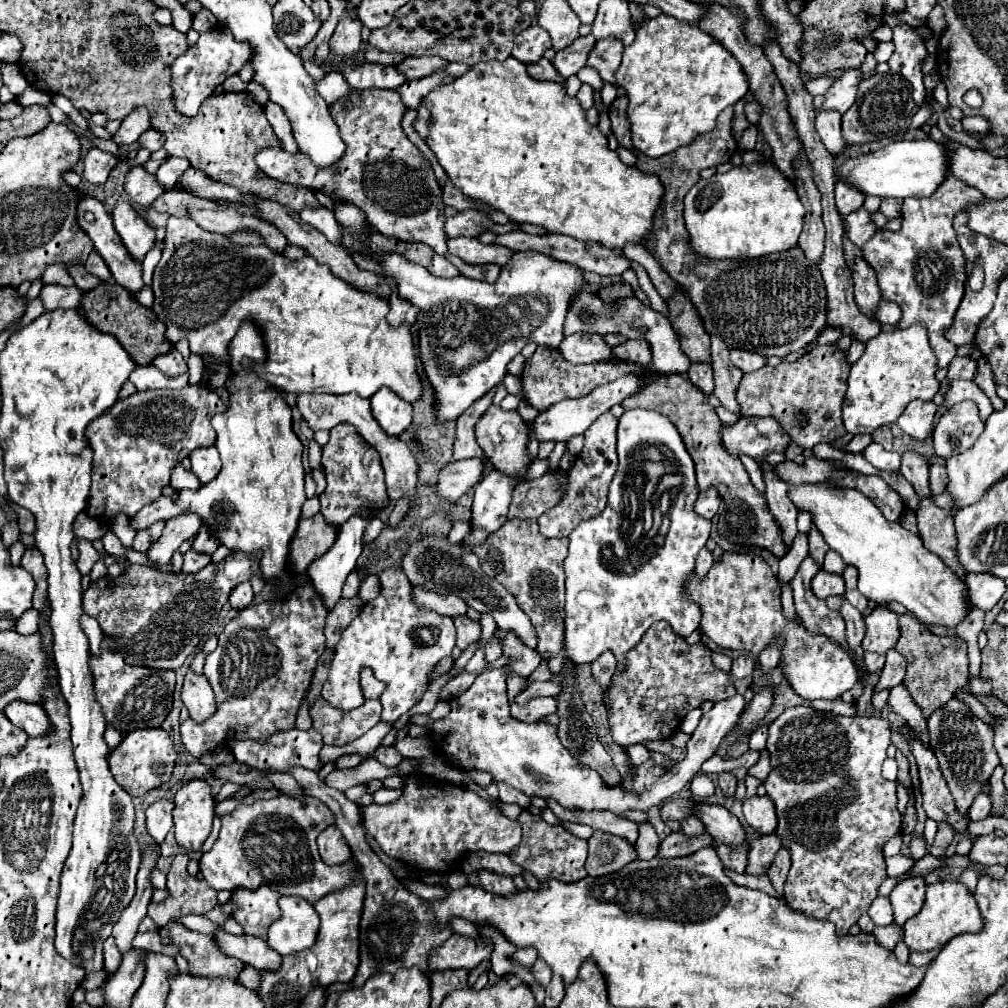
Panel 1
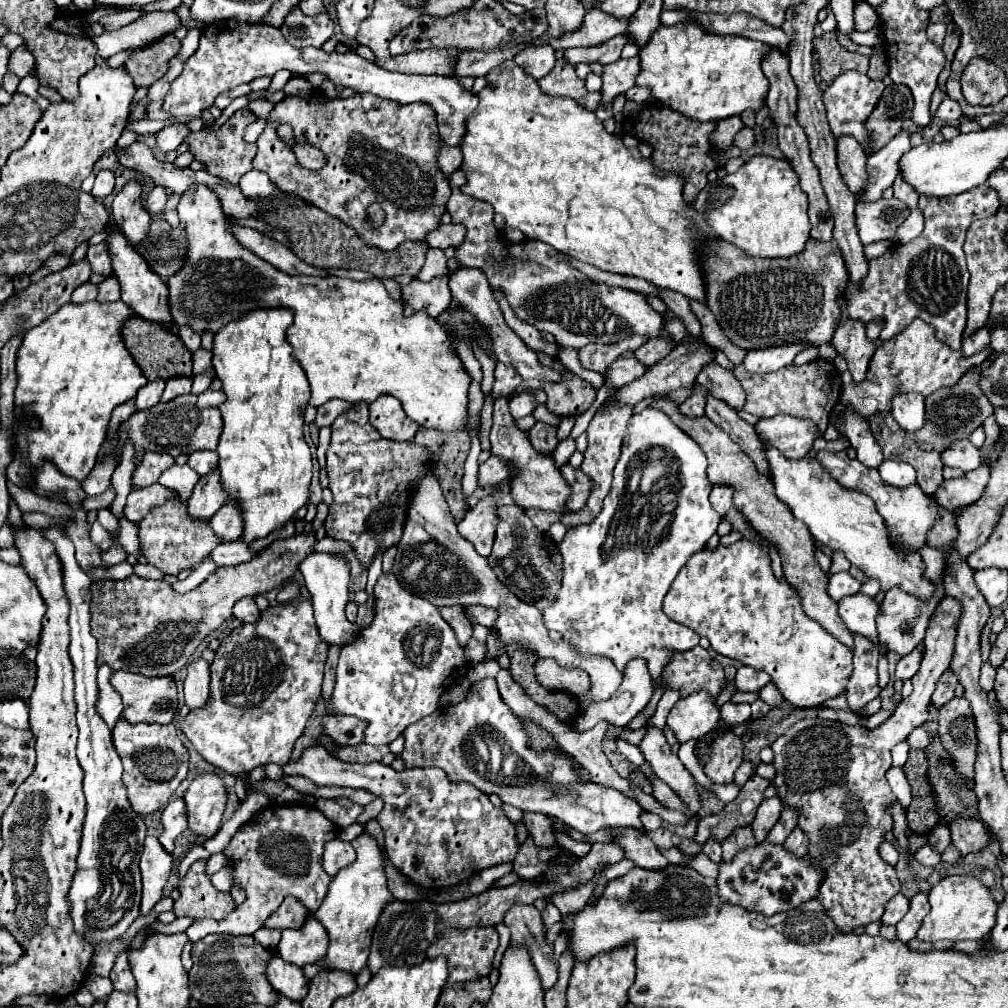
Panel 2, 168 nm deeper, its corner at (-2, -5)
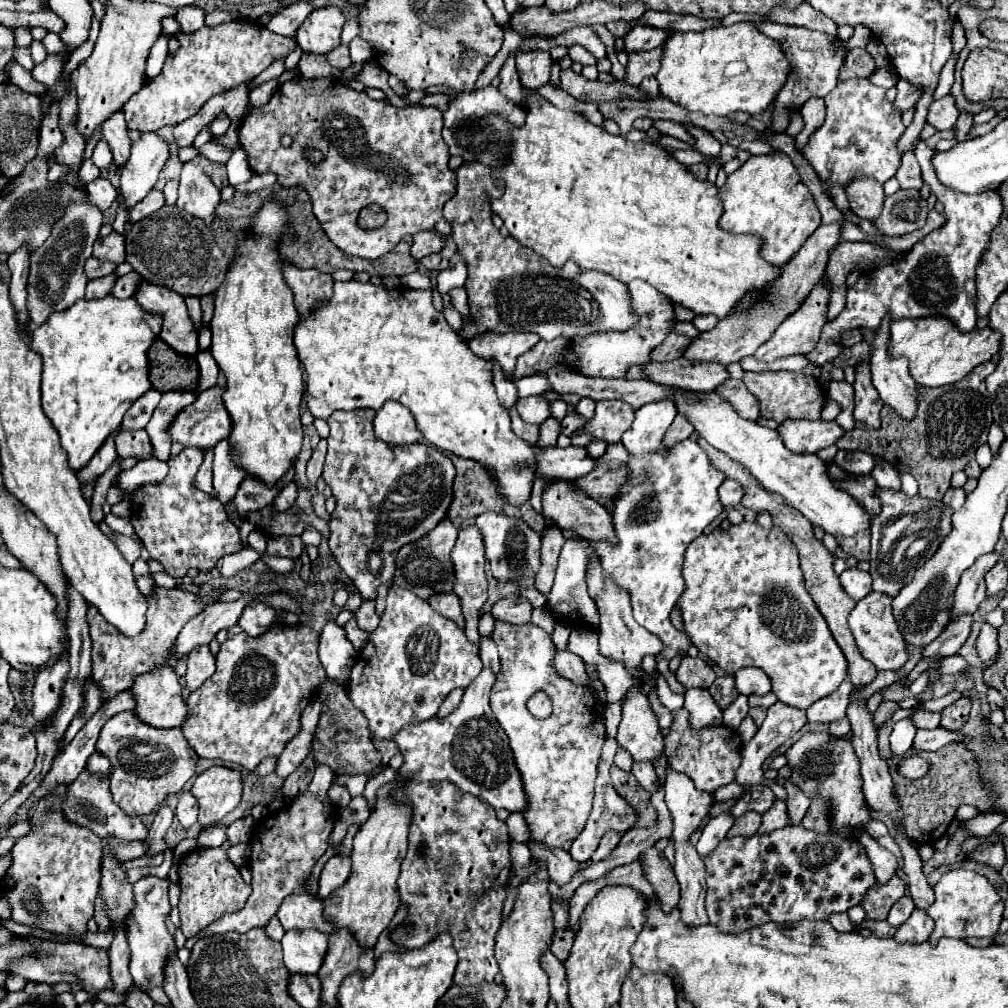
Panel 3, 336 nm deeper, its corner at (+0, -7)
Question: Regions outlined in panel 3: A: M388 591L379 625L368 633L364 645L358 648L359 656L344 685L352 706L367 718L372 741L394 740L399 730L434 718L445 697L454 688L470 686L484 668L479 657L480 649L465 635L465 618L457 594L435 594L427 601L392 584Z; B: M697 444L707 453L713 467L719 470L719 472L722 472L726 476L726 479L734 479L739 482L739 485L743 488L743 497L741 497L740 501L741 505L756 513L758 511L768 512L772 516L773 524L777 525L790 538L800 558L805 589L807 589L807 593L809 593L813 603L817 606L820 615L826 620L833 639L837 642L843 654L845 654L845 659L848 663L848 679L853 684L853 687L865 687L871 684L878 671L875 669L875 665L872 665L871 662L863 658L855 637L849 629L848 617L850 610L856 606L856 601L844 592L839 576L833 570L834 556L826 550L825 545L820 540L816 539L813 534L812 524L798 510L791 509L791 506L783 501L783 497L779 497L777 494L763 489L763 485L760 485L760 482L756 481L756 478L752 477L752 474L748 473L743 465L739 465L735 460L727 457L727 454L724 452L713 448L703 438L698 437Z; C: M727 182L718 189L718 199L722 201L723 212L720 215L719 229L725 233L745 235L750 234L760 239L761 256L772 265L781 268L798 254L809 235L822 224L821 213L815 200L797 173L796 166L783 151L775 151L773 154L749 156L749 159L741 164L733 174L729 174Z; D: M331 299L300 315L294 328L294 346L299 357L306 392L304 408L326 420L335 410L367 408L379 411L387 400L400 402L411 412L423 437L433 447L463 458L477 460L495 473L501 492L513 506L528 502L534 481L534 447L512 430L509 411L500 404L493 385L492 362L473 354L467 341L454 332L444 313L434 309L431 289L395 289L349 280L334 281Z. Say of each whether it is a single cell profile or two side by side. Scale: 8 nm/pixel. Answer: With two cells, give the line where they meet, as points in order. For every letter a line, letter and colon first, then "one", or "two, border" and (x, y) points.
A: two, border (428, 600), (428, 603), (438, 613), (454, 621), (463, 629)
B: one
C: one
D: one

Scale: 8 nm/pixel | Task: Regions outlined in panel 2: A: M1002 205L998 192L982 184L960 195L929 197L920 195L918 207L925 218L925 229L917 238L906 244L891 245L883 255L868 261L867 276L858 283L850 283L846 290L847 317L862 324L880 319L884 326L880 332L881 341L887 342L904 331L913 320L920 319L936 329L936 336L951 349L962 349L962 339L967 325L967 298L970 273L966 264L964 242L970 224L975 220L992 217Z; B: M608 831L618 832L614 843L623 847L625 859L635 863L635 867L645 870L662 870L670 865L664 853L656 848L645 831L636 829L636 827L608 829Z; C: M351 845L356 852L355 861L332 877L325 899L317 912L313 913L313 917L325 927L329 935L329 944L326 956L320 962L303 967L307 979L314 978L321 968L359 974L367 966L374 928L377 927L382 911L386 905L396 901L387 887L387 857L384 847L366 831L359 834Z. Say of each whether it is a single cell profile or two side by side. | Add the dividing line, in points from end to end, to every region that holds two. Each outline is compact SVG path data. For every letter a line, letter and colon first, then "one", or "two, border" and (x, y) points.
A: one
B: one
C: one

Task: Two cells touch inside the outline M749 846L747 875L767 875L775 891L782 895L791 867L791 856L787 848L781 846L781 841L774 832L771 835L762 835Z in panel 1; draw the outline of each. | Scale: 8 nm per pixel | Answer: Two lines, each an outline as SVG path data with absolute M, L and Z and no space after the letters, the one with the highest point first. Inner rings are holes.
M771 832L771 835L762 835L749 846L747 875L755 875L755 877L767 875L777 851L782 847L778 835L774 832Z
M781 847L777 854L775 855L775 859L771 863L771 867L769 871L767 871L767 877L771 880L771 885L775 888L775 891L782 895L784 892L784 884L785 880L787 880L787 874L789 874L789 870L791 867L791 856L787 848Z

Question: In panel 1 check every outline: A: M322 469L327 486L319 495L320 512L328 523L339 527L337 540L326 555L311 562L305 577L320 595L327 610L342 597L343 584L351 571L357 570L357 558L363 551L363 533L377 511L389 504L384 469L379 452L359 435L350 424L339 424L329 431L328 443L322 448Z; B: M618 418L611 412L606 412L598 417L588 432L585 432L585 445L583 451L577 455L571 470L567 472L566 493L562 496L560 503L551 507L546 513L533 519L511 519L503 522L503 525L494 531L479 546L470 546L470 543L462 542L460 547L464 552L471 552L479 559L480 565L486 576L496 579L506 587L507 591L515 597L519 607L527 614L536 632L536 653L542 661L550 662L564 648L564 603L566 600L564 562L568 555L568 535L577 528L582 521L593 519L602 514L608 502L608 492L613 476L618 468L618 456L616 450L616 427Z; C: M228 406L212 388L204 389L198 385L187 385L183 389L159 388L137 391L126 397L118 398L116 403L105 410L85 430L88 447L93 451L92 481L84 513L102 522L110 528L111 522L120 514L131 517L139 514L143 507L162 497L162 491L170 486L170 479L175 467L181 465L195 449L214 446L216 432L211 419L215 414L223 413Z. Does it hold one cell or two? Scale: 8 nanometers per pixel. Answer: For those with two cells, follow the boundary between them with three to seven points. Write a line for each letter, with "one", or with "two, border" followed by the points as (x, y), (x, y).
A: two, border (376, 511), (368, 506), (359, 508), (339, 527)
B: two, border (538, 520), (538, 530), (543, 535), (567, 537)
C: one

